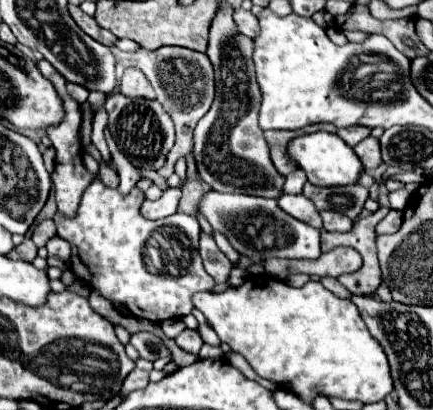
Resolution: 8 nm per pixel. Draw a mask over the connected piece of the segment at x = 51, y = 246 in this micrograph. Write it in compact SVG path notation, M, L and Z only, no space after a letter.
M53 237L49 243L47 243L47 251L49 251L49 257L47 257L47 263L49 267L59 267L59 269L69 269L69 257L71 257L71 247L65 239L61 237Z

